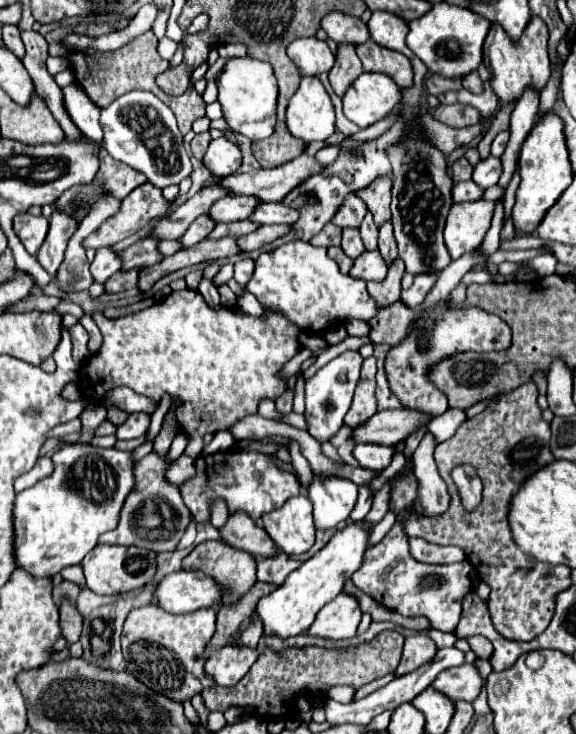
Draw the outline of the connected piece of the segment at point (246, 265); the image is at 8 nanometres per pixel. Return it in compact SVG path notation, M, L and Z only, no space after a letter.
M242 258L234 264L234 280L242 286L250 280L252 272L254 272L254 260L252 258Z

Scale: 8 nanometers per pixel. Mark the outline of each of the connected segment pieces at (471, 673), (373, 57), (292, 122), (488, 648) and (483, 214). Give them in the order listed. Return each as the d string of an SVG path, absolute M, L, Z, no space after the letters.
M462 664L456 668L448 668L436 676L430 688L440 690L450 700L466 700L472 702L482 686L482 678L472 664Z
M374 40L364 42L364 46L356 46L356 54L366 72L384 72L398 86L412 86L412 66L404 54L392 52Z
M304 76L286 108L288 132L304 142L324 142L334 134L334 106L318 78Z
M472 636L472 638L466 638L466 640L468 640L472 652L474 652L478 658L484 658L484 660L490 658L490 654L492 654L492 644L488 642L488 638L484 638L484 636Z
M476 200L476 202L458 202L450 208L444 228L444 242L452 260L460 258L466 252L476 250L494 216L494 202Z

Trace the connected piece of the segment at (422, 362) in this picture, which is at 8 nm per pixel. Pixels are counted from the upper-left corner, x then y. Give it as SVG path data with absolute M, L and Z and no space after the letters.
M446 302L436 310L426 312L422 318L418 318L412 330L408 332L408 336L398 346L392 346L392 350L386 356L388 382L392 392L404 404L404 408L420 410L422 414L432 414L434 418L448 410L446 396L426 380L426 372L434 362L456 352L466 352L466 350L490 352L490 350L506 350L508 346L510 346L510 328L498 316L486 314L480 308L448 310L448 302Z

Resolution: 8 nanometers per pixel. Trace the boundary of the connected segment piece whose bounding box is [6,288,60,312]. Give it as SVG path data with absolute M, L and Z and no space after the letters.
M32 288L32 292L10 304L6 308L6 312L22 312L22 310L54 310L54 306L60 302L60 298L54 298L54 296L46 296L44 292L40 292L40 288Z

